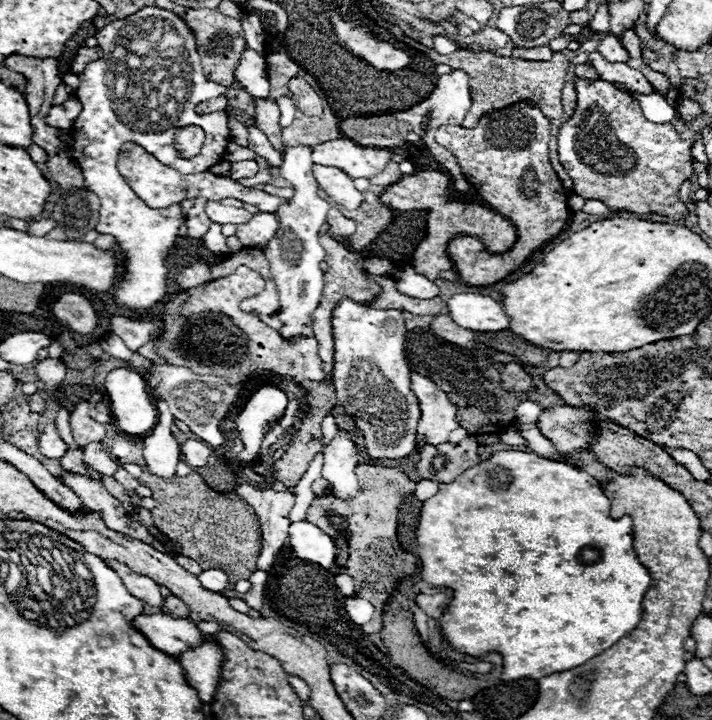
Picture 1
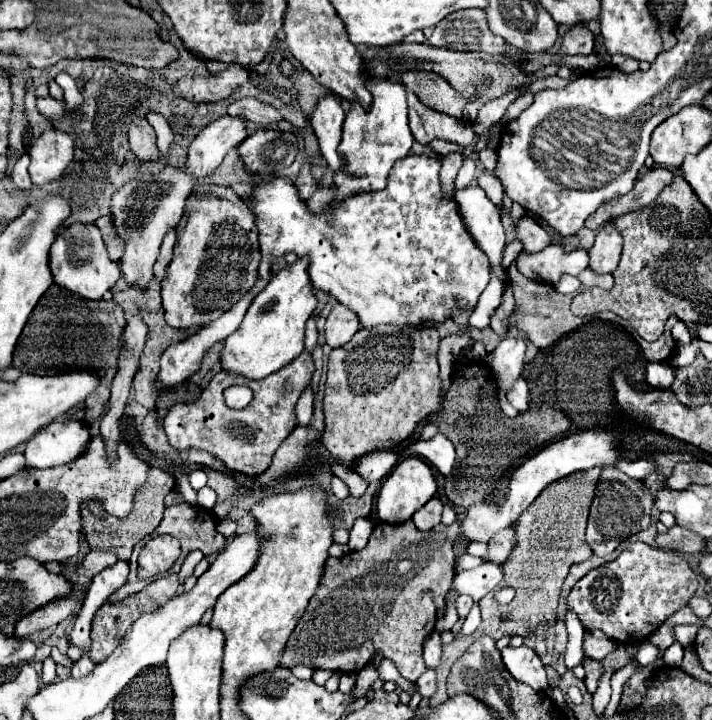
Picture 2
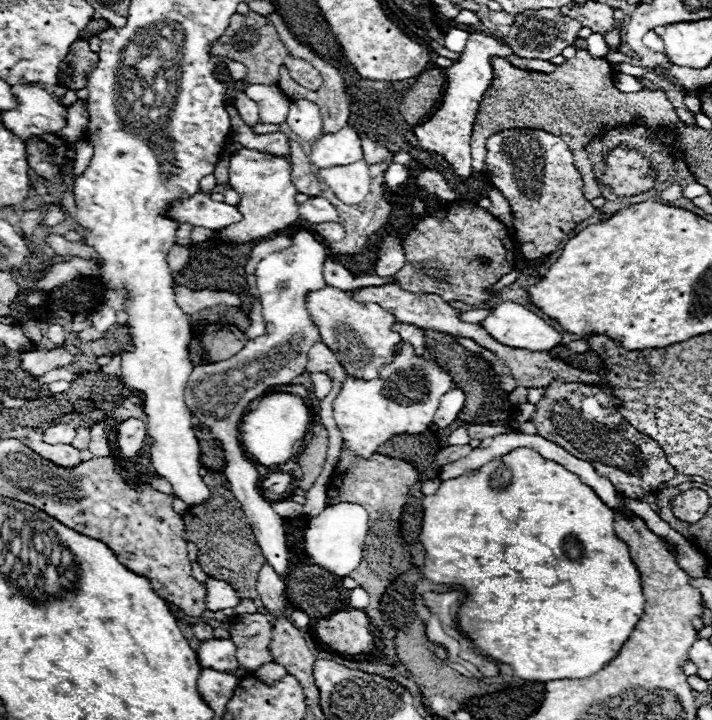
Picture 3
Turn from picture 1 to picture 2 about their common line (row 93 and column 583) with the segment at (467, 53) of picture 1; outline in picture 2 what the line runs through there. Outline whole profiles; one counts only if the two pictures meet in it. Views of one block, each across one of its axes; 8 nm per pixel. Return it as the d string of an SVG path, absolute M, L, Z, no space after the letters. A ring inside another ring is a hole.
M602 468L584 470L580 474L570 474L568 478L562 478L560 482L548 486L528 510L518 518L516 532L518 532L518 544L512 550L508 562L502 564L504 578L502 582L480 600L482 608L482 624L480 628L470 636L458 636L452 644L442 646L442 660L436 668L438 686L446 686L448 672L452 664L468 650L468 646L482 634L492 636L494 640L512 634L512 636L528 636L530 630L534 630L540 622L556 622L556 608L562 592L562 584L566 580L566 574L570 566L584 562L592 556L592 548L588 546L584 538L588 510L596 494L596 484L600 478ZM504 586L512 586L516 590L516 596L510 604L498 604L494 600L494 594L502 590Z

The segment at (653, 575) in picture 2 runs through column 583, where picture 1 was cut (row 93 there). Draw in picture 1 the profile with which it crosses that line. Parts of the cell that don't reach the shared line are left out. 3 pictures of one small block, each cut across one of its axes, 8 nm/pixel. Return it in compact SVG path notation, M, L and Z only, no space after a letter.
M576 80L576 112L574 116L560 126L558 134L558 158L560 164L566 168L568 176L574 180L574 194L582 196L584 200L600 200L612 210L624 210L634 214L662 214L674 220L686 216L686 206L680 200L680 186L684 180L692 176L692 158L690 158L690 144L682 142L678 132L672 128L670 122L654 124L644 118L640 104L616 90L610 82L598 80Z

